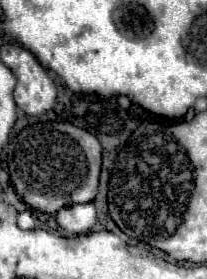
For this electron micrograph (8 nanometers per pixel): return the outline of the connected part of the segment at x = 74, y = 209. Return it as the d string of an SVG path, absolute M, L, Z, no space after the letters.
M71 204L57 212L57 224L69 234L87 234L97 220L93 204Z

